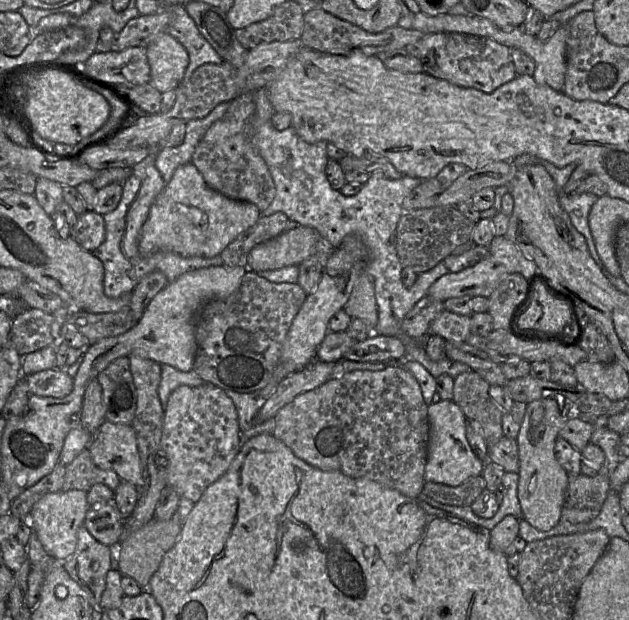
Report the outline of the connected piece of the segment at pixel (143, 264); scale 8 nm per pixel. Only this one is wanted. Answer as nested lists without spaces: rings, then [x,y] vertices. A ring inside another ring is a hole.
[[[151,148],[150,154],[140,163],[132,167],[132,173],[123,183],[123,193],[115,210],[103,215],[105,222],[105,240],[96,248],[93,254],[102,261],[104,266],[103,289],[107,297],[117,298],[125,293],[131,293],[137,283],[153,271],[161,271],[169,282],[173,282],[182,274],[199,268],[221,266],[220,255],[212,258],[184,257],[171,251],[160,250],[150,255],[142,255],[138,245],[141,231],[146,222],[150,208],[166,183],[155,166],[158,150]]]

